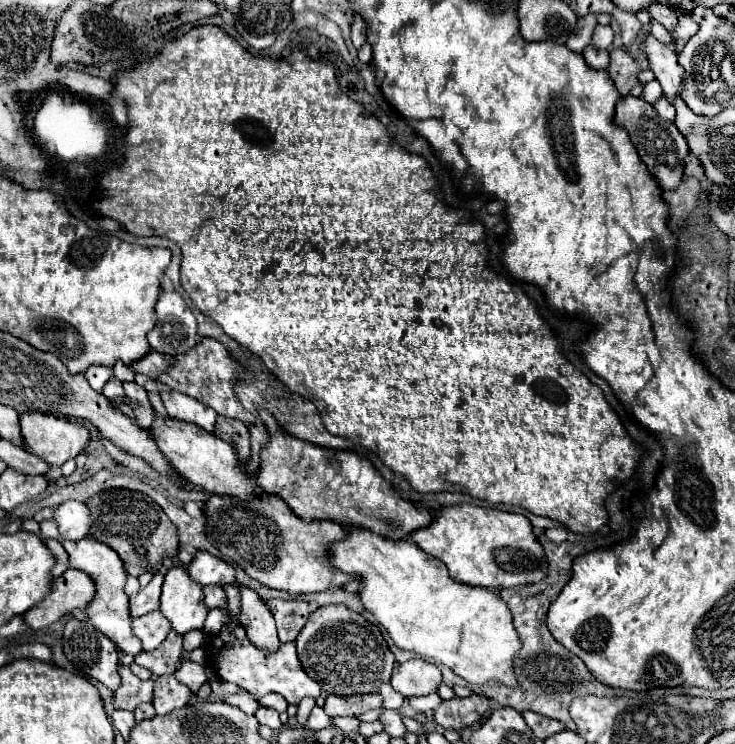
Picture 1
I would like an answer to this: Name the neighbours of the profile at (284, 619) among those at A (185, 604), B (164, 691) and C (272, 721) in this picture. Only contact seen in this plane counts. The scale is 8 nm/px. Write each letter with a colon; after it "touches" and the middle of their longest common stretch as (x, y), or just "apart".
A: apart
B: apart
C: apart

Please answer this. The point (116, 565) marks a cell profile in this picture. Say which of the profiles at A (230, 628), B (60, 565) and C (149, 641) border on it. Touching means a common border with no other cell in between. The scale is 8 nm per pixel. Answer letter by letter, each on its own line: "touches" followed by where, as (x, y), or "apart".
A: apart
B: touches (65, 550)
C: touches (136, 635)

